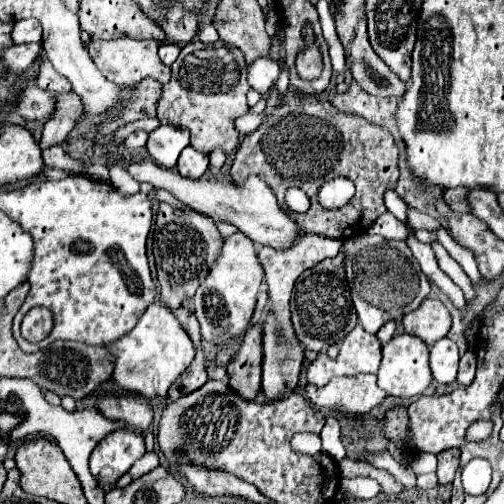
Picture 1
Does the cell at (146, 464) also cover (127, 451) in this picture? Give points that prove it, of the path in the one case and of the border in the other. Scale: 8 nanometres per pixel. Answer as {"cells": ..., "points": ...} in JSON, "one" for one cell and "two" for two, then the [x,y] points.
{"cells":"two","points":[[120,480],[121,476],[124,476],[125,472],[128,472],[133,467],[133,464],[136,464],[137,460],[140,460],[145,455],[146,452]]}

